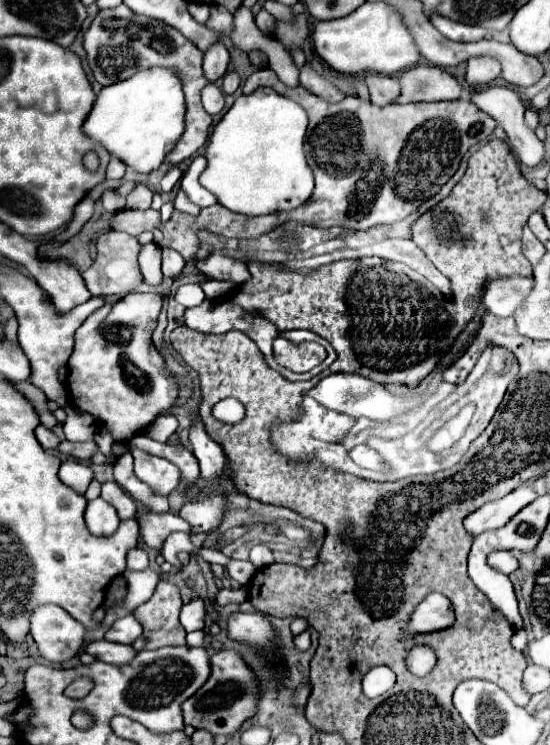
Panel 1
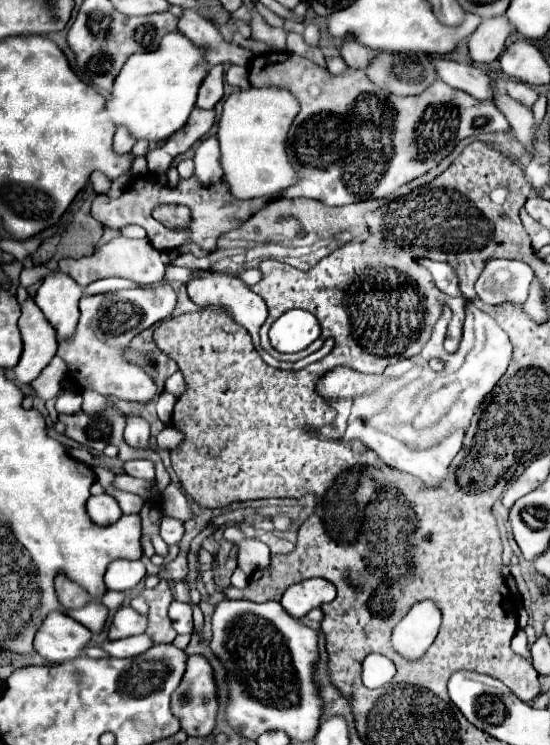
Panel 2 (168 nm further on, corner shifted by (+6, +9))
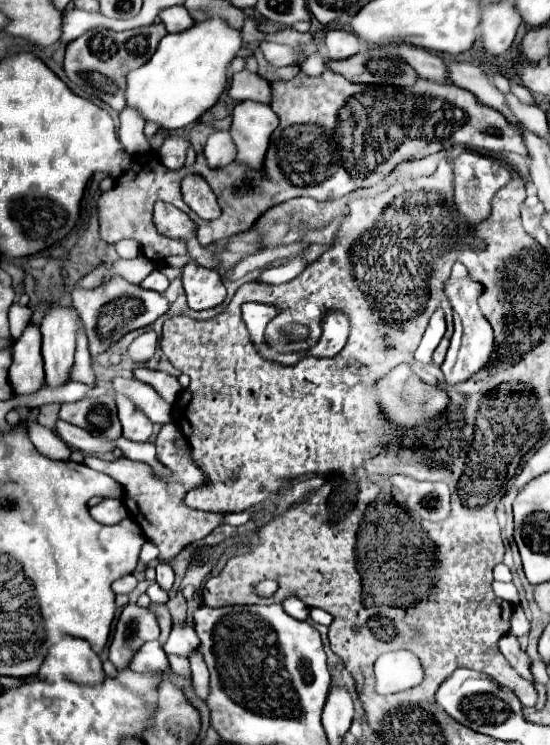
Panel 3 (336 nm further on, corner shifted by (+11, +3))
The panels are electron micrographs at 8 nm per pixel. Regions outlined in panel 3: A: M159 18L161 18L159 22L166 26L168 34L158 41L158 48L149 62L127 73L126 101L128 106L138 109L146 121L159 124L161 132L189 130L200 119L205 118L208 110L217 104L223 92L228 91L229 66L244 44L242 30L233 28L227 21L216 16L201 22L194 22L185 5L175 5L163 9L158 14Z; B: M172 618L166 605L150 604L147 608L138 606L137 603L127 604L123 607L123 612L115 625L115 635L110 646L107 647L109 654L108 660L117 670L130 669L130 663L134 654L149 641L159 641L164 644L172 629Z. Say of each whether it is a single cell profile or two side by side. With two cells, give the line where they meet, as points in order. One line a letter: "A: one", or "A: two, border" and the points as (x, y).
A: two, border (194, 22), (186, 29), (168, 33)
B: two, border (149, 607), (158, 623), (158, 640)

